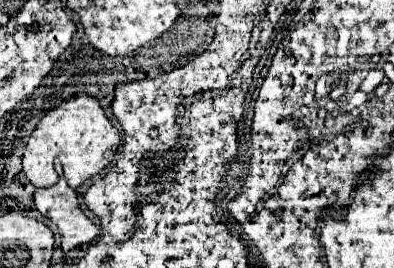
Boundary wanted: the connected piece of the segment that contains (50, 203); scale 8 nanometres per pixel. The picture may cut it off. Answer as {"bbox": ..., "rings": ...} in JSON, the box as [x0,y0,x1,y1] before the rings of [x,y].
{"bbox":[34,180,100,252],"rings":[[[58,180],[58,184],[50,188],[36,190],[34,204],[36,210],[52,220],[60,230],[60,248],[64,252],[90,244],[100,234],[100,228],[82,212],[78,196],[74,188],[66,184],[66,180]]]}

